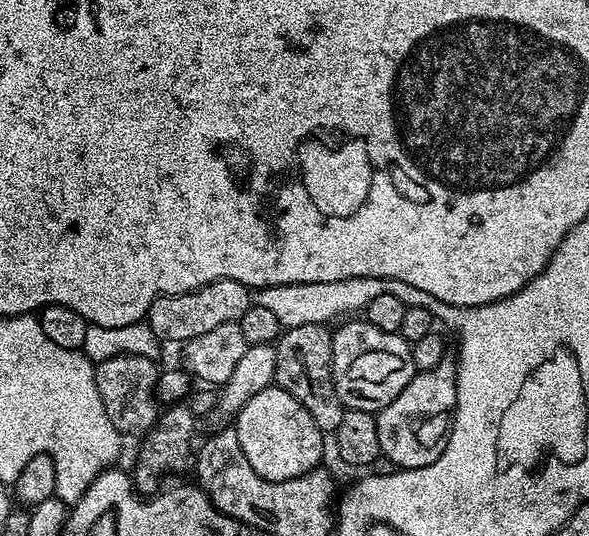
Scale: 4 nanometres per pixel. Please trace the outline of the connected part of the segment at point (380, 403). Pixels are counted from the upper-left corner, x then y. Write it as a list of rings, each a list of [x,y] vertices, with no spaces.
[[[365,320],[346,322],[332,334],[332,376],[338,399],[348,410],[382,411],[415,376],[414,352],[402,335],[380,332]]]

